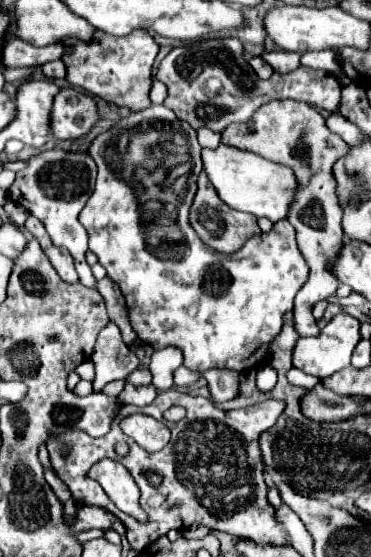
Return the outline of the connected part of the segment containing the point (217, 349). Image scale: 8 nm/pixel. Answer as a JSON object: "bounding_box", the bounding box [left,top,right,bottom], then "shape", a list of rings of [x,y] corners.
{"bounding_box":[79,105,309,372],"shape":[[[151,105],[149,109],[135,113],[133,121],[127,123],[123,121],[119,127],[101,133],[89,147],[89,155],[95,159],[99,167],[97,185],[87,205],[79,213],[79,221],[89,233],[89,249],[99,257],[99,263],[107,269],[111,281],[115,281],[121,287],[121,293],[129,307],[131,325],[143,343],[151,345],[153,349],[163,349],[169,345],[179,347],[183,351],[184,366],[192,371],[203,372],[212,368],[235,369],[235,371],[251,369],[265,361],[267,343],[271,347],[275,335],[283,327],[285,311],[293,309],[293,299],[309,275],[309,267],[295,241],[295,229],[285,219],[277,221],[273,223],[273,229],[269,233],[259,233],[253,239],[247,239],[247,243],[233,255],[225,255],[207,247],[197,237],[197,233],[189,223],[189,207],[197,191],[195,171],[189,175],[189,187],[185,189],[185,193],[175,197],[169,195],[153,197],[153,203],[145,203],[143,199],[147,197],[137,195],[133,181],[123,179],[123,173],[117,171],[111,165],[111,161],[107,161],[107,153],[113,137],[119,137],[123,131],[129,133],[133,131],[133,127],[141,127],[141,123],[155,121],[155,115],[157,121],[165,123],[171,123],[175,119],[175,129],[181,131],[183,141],[193,141],[193,145],[197,143],[195,131],[187,123],[179,121],[175,113],[171,113],[165,105]]]}

